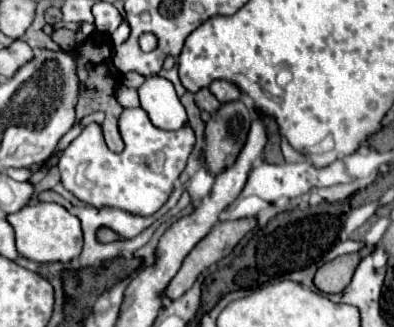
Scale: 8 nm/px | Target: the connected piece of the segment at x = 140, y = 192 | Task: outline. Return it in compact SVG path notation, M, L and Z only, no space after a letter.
M123 109L121 117L119 117L119 133L123 137L125 149L117 155L111 153L103 141L103 133L101 133L101 125L91 123L83 129L83 133L63 151L57 167L61 171L61 183L67 191L71 191L77 199L81 199L87 205L93 207L115 207L115 209L123 209L135 215L153 215L171 195L173 191L173 181L179 177L179 173L185 169L187 157L195 145L195 135L193 129L189 125L185 125L179 131L163 131L151 125L151 121L147 121L147 115L143 113L143 109Z

